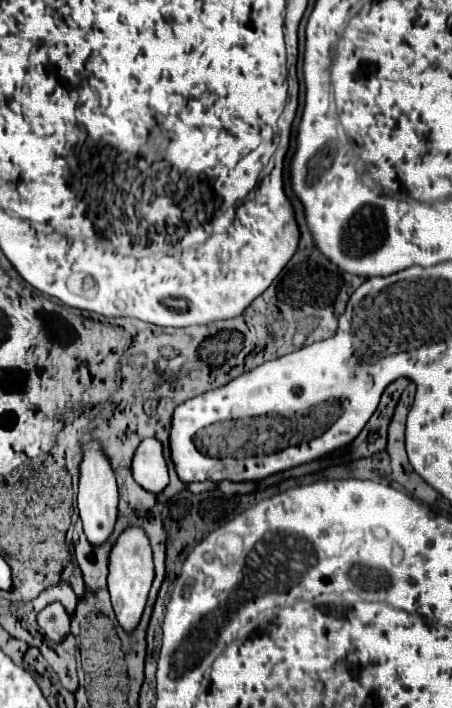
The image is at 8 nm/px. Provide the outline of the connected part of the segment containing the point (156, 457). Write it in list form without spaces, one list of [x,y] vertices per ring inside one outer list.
[[[154,438],[142,440],[132,458],[132,476],[148,492],[158,494],[168,484],[168,468],[162,456],[162,444]]]

